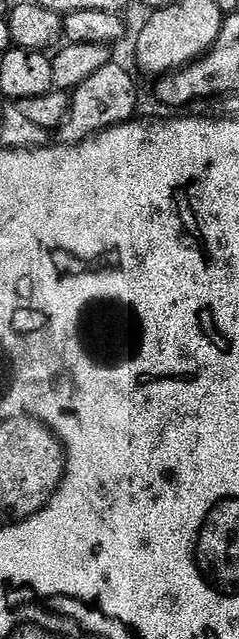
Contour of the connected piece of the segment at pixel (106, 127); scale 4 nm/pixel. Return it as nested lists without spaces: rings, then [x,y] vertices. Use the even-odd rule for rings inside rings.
[[[110,60],[105,67],[99,68],[93,76],[88,76],[75,89],[69,122],[59,131],[60,145],[65,148],[84,146],[93,137],[101,137],[112,130],[128,126],[134,121],[133,113],[136,110],[136,80],[116,60]]]

